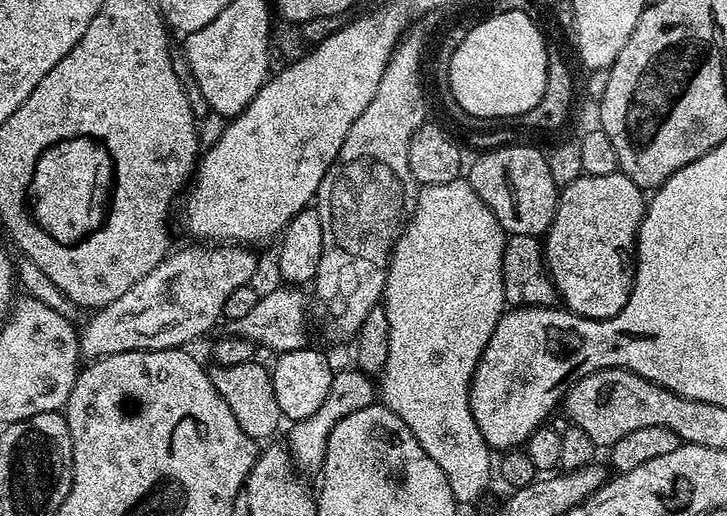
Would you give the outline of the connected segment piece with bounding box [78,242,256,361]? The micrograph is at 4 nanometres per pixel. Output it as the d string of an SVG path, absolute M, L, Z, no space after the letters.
M231 242L219 246L192 246L181 252L173 251L164 257L142 282L134 282L122 298L114 298L104 308L97 308L91 313L85 328L79 329L80 355L89 361L98 360L110 354L122 354L130 350L162 350L163 348L184 348L191 340L204 336L216 323L221 323L226 306L226 298L238 286L252 284L252 275L256 272L256 256L251 247L237 246Z

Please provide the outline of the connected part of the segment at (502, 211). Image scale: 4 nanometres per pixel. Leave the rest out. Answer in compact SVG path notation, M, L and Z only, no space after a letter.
M512 144L509 148L484 152L469 168L467 165L466 179L474 194L490 206L505 233L540 238L554 222L558 185L550 175L548 157L543 151L540 153L538 149L527 148L524 144Z

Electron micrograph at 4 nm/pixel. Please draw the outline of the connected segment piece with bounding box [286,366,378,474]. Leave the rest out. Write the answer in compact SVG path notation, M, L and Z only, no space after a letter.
M349 366L345 372L337 371L330 382L330 394L322 401L322 406L310 414L310 418L302 418L291 425L288 432L286 447L292 453L292 459L299 471L319 473L324 467L324 455L326 454L326 442L330 442L330 430L346 418L346 414L354 414L354 410L362 410L377 403L378 388L373 377L369 373L361 372L355 366Z

